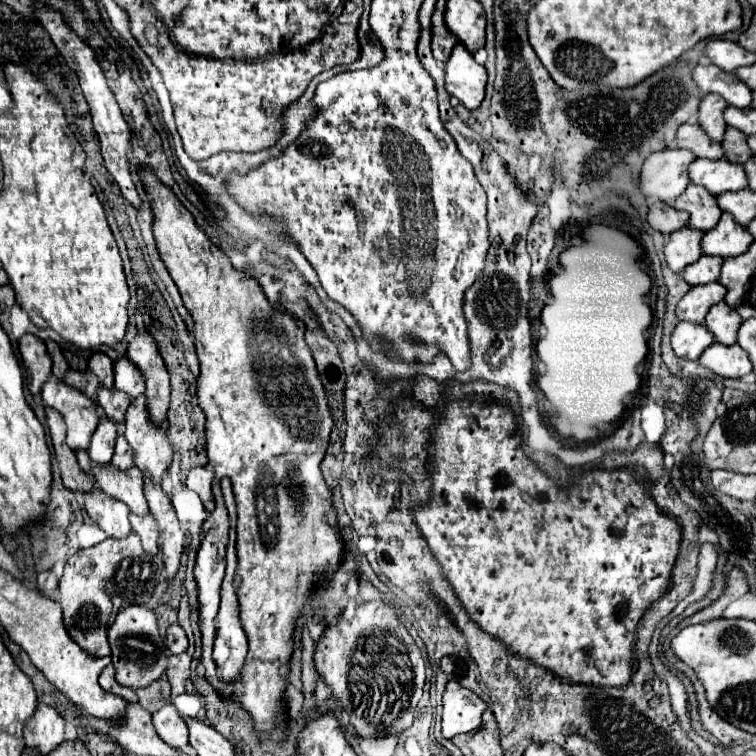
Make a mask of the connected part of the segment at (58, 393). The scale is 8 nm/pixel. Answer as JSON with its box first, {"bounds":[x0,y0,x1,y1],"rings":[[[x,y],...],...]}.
{"bounds":[41,376,97,450],"rings":[[[51,376],[41,390],[43,404],[57,410],[67,424],[67,446],[71,450],[87,450],[91,434],[97,428],[97,406],[79,390]]]}

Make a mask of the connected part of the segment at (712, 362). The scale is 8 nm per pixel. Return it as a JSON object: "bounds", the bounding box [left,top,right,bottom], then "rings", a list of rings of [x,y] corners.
{"bounds":[699,342,751,378],"rings":[[[717,342],[711,344],[699,356],[699,364],[723,378],[741,378],[751,372],[751,362],[747,358],[747,352],[743,352],[739,344],[733,346],[723,346]]]}

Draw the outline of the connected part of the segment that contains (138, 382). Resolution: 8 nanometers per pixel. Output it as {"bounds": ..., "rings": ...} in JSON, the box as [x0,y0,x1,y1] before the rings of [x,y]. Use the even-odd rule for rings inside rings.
{"bounds":[113,358,145,400],"rings":[[[127,358],[115,362],[113,370],[115,370],[115,388],[125,392],[131,400],[135,400],[135,396],[141,396],[145,392],[143,374]]]}

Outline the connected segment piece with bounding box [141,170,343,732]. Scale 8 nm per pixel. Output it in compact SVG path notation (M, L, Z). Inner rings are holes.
M143 170L141 180L151 200L155 224L153 234L157 250L165 262L173 282L177 284L183 304L195 320L193 336L201 362L199 374L199 406L207 414L207 456L215 470L215 476L227 476L233 484L237 502L237 576L241 580L237 588L239 616L243 630L249 638L249 660L245 662L243 676L237 684L223 690L225 700L239 700L253 718L253 726L259 732L277 728L279 710L283 710L283 694L287 678L281 676L281 668L289 666L295 650L293 632L295 620L303 616L303 608L311 602L315 592L315 580L333 576L341 564L343 540L337 526L337 512L331 500L331 488L321 474L321 460L329 446L329 434L333 418L327 408L327 396L319 380L311 350L303 338L303 324L289 316L279 302L267 302L261 286L253 278L237 272L229 258L197 228L191 212L175 198L167 186L163 186L151 172ZM261 330L281 330L291 340L291 362L279 358L279 350L263 348Z

